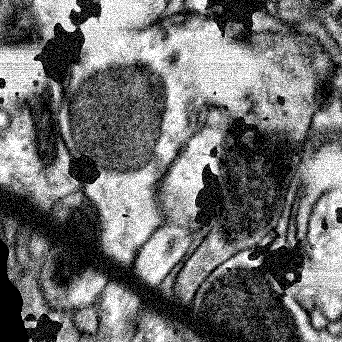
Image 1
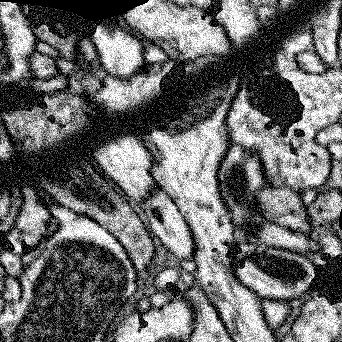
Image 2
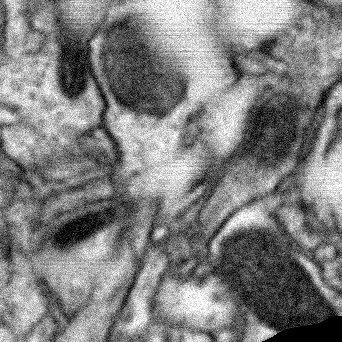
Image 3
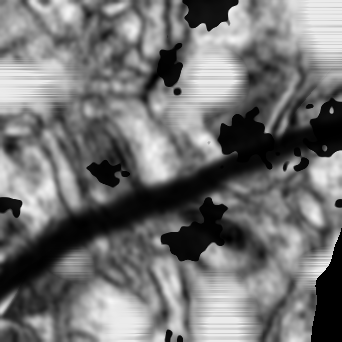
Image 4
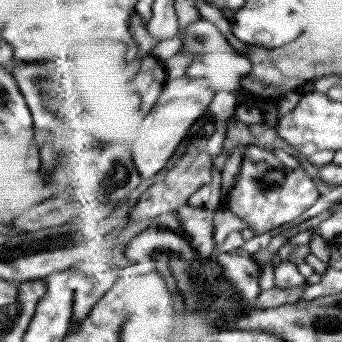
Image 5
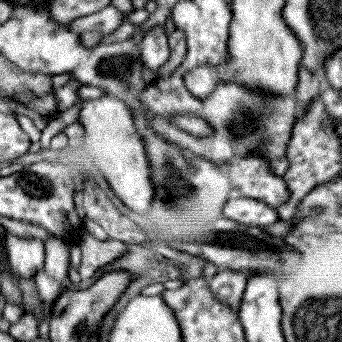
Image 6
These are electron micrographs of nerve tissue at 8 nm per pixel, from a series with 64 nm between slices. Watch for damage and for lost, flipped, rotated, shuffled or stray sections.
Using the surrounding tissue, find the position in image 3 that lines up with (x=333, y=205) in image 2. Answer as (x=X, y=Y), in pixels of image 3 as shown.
(x=4, y=174)

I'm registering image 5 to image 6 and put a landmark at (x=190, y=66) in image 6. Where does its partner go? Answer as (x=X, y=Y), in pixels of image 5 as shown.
(x=117, y=38)

